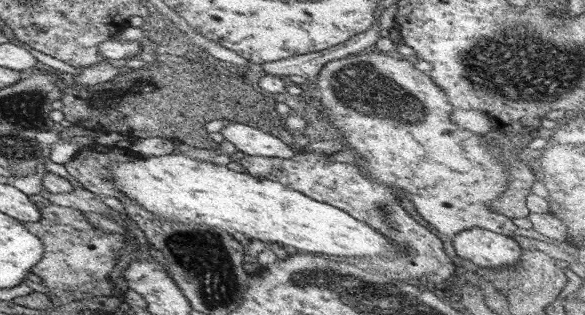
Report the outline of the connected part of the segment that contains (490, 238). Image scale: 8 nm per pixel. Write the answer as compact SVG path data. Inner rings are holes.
M480 228L465 229L451 237L452 249L458 259L470 261L477 267L500 269L517 265L521 248L500 233Z

